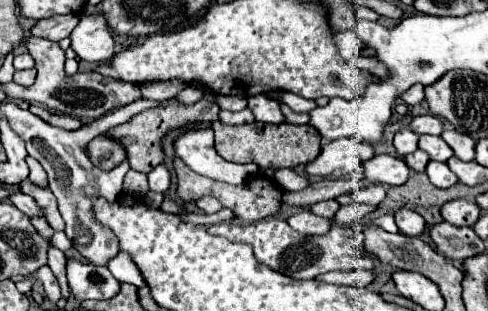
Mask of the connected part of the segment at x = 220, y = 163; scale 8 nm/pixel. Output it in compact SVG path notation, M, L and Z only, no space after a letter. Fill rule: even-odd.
M212 129L186 131L176 141L176 155L198 175L230 185L244 185L248 179L258 175L256 165L238 165L224 161L214 149Z

